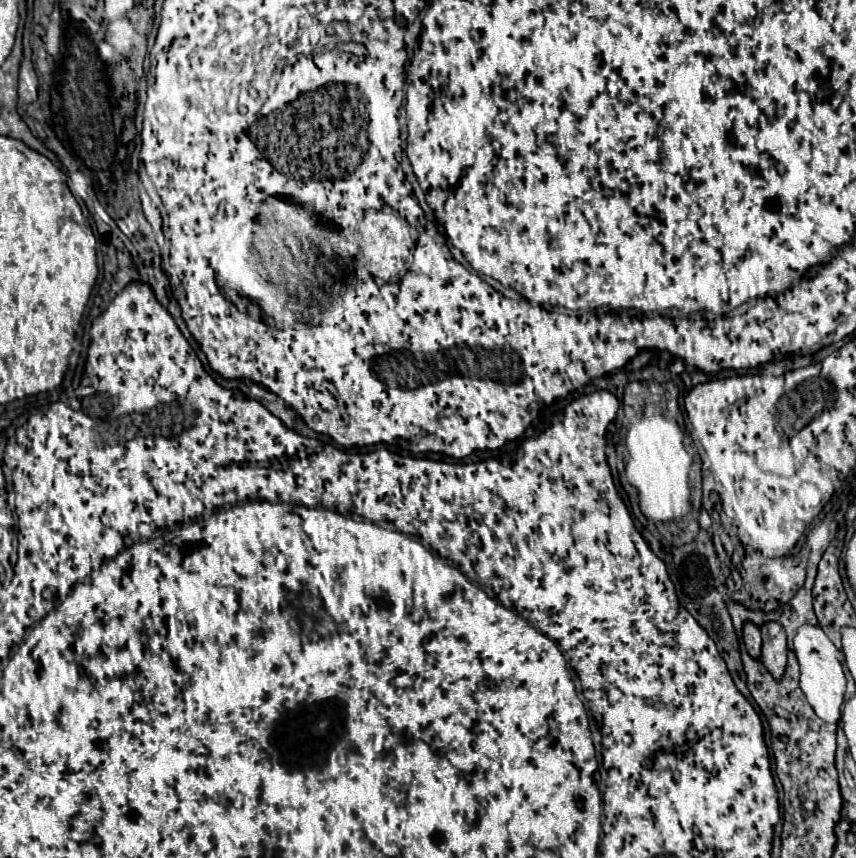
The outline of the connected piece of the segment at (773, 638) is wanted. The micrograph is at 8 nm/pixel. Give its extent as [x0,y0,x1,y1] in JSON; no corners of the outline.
[761,623,787,677]

